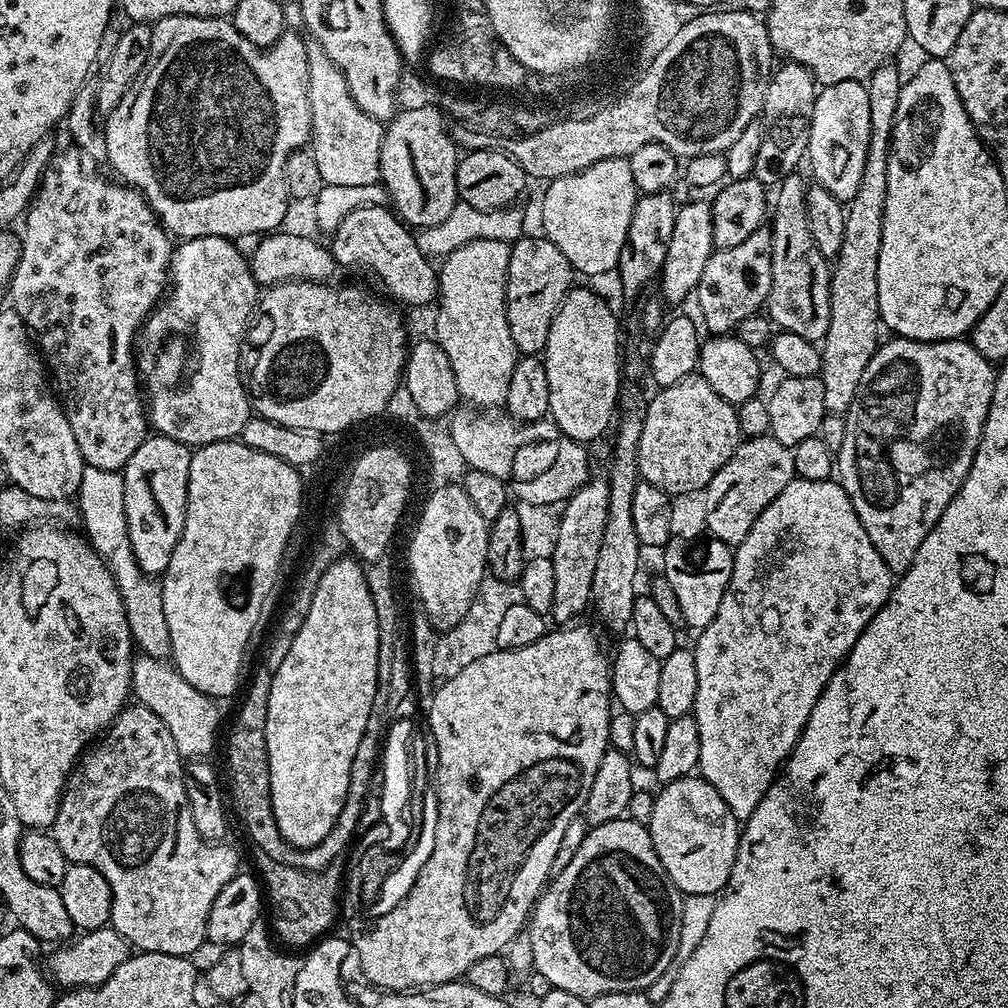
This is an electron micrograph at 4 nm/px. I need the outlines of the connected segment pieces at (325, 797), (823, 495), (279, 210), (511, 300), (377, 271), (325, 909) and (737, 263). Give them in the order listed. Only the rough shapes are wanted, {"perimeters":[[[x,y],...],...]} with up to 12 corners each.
{"perimeters":[[[331,561],[273,671],[274,821],[322,842],[380,681],[361,561]],[[835,479],[735,545],[694,643],[699,775],[775,785],[894,573]],[[163,16],[102,124],[173,237],[281,227],[294,30]],[[543,234],[511,245],[505,312],[540,356],[574,269]],[[391,207],[338,222],[341,269],[373,272],[393,301],[439,297],[437,265]],[[264,855],[256,868],[275,939],[302,950],[336,920],[342,868]],[[772,230],[706,262],[694,293],[712,334],[767,305]]]}

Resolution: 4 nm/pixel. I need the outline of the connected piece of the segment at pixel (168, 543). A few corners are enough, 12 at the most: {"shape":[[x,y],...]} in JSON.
{"shape":[[152,434],[122,470],[130,546],[156,578],[186,522],[189,445]]}

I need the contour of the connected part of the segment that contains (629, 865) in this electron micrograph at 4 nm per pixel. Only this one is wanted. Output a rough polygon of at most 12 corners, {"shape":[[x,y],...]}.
{"shape":[[645,825],[589,827],[530,913],[545,985],[643,992],[684,893]]}

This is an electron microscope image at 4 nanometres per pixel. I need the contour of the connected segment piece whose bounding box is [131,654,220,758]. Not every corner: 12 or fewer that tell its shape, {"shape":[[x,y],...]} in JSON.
{"shape":[[137,655],[131,695],[181,757],[209,755],[217,703],[163,659]]}

